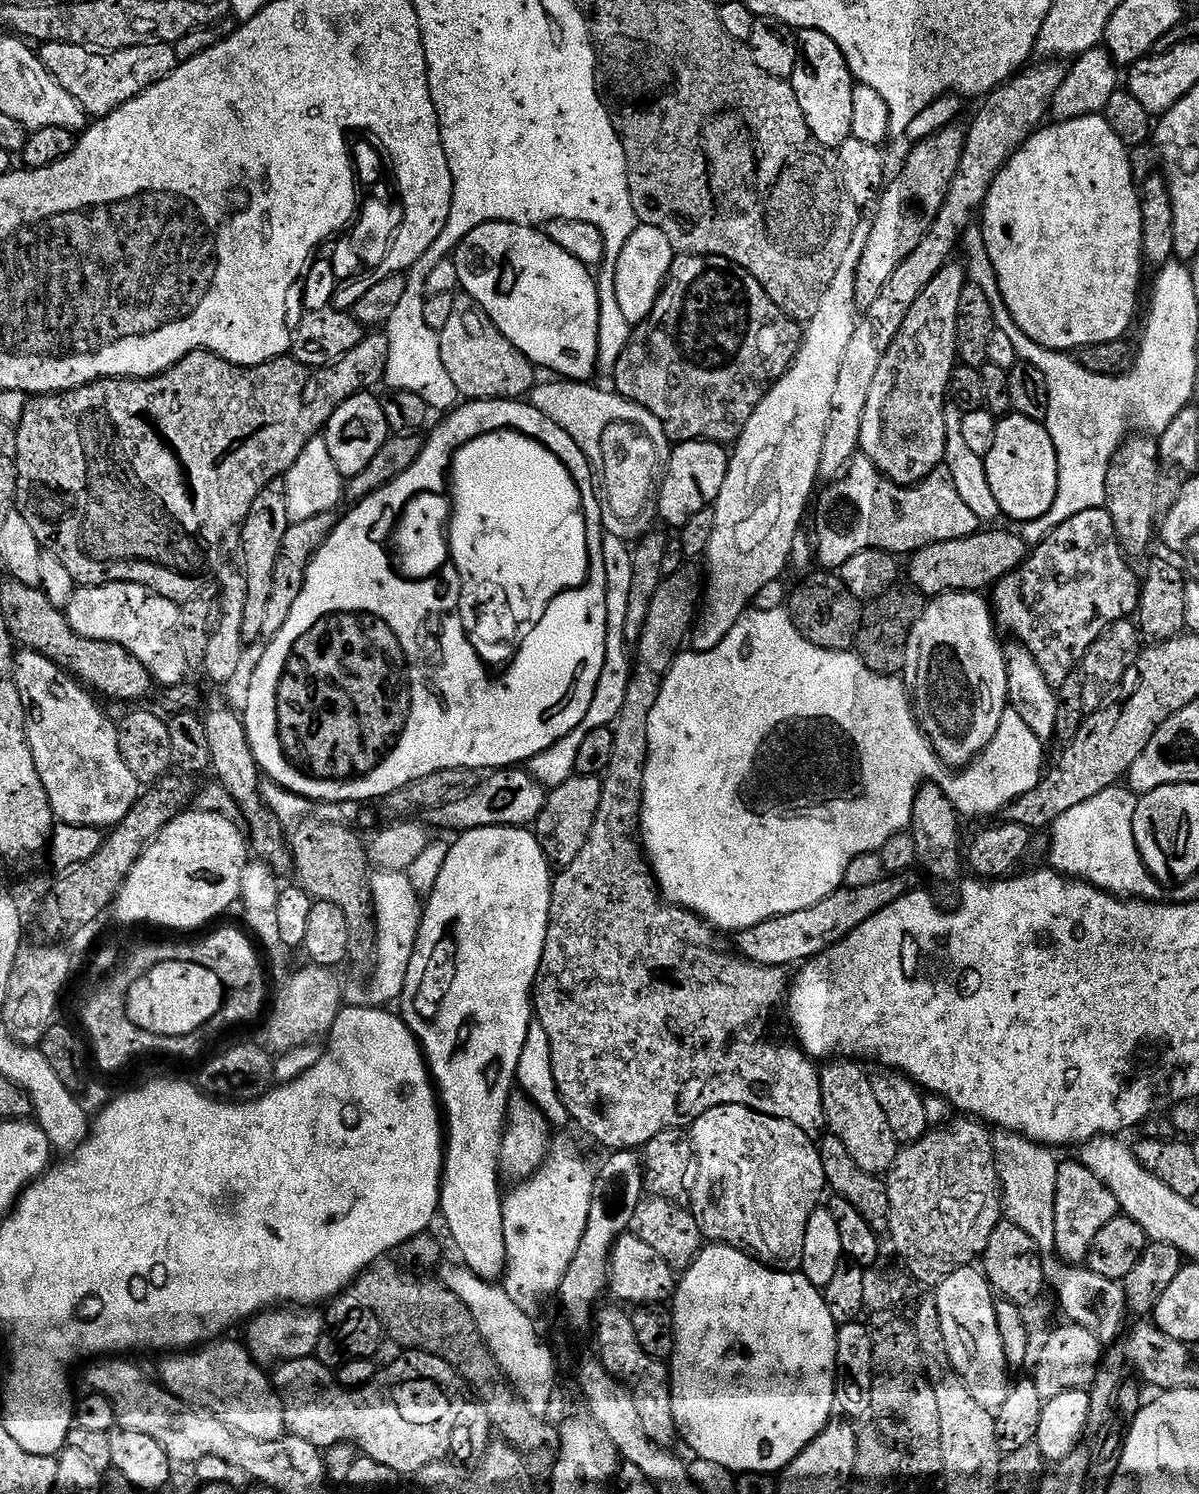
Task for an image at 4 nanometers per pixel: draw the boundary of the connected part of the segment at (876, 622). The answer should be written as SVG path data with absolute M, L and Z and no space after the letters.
M893 587L885 596L877 596L863 609L860 633L856 635L855 651L866 667L882 676L899 677L904 671L908 639L924 612L926 600L921 593L911 587Z

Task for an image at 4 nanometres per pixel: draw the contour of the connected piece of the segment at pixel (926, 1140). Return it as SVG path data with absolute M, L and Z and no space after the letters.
M953 1118L948 1124L933 1127L918 1142L905 1144L897 1151L892 1171L886 1176L890 1198L887 1235L892 1236L892 1244L904 1259L907 1273L921 1285L935 1286L954 1274L956 1268L971 1265L975 1256L983 1257L990 1234L1002 1223L1002 1193L992 1137L989 1125L979 1119Z

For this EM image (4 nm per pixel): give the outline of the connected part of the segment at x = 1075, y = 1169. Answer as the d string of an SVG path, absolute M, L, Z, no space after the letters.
M1079 1159L1063 1161L1058 1170L1058 1186L1054 1198L1054 1238L1056 1254L1067 1262L1084 1262L1088 1251L1102 1226L1120 1212L1114 1194L1094 1174L1094 1170L1080 1163Z

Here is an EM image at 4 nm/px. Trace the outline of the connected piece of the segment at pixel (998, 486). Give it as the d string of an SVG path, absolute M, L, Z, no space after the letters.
M1015 414L999 417L994 446L983 458L986 482L990 482L990 490L994 490L994 498L1005 517L1019 522L1037 520L1054 506L1058 494L1058 454L1041 421Z

